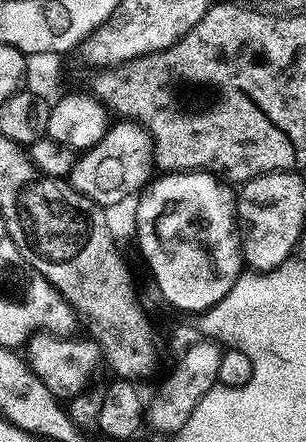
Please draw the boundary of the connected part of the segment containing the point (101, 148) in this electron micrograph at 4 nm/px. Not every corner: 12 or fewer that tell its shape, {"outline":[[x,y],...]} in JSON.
{"outline":[[117,119],[69,182],[110,207],[154,173],[152,134]]}

